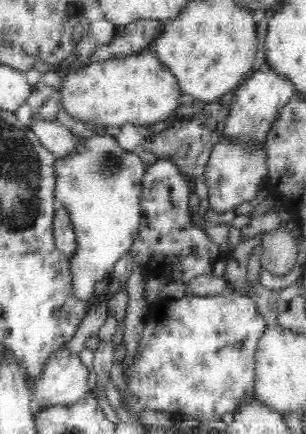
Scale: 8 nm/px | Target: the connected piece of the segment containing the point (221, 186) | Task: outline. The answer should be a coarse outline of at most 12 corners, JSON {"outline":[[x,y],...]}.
{"outline":[[222,138],[204,176],[214,213],[234,211],[263,186],[264,143]]}

